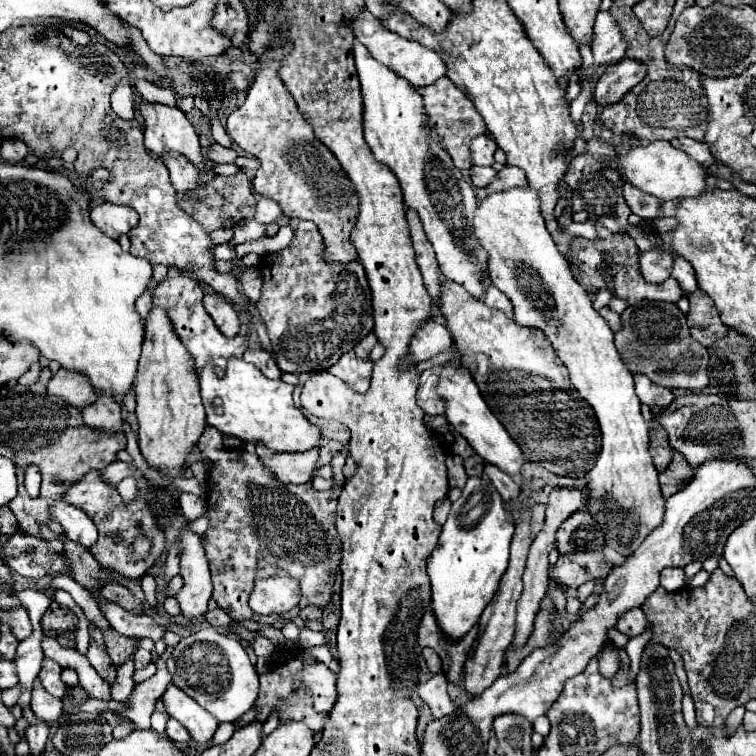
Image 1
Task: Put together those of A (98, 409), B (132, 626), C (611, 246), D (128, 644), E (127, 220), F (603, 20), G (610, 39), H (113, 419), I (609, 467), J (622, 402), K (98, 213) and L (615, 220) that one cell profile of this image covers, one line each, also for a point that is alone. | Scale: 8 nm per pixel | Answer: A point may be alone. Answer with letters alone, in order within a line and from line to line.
A H
B
C
D
E K
F G
I J
L

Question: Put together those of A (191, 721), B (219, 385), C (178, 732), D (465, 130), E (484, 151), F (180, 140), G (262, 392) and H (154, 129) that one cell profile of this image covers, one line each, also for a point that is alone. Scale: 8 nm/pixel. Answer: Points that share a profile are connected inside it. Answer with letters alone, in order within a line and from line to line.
A
B G
C
D
E
F H

